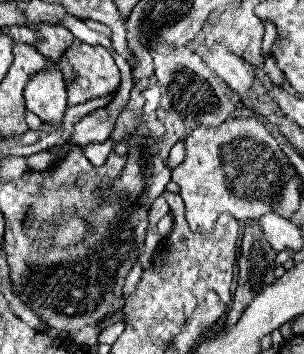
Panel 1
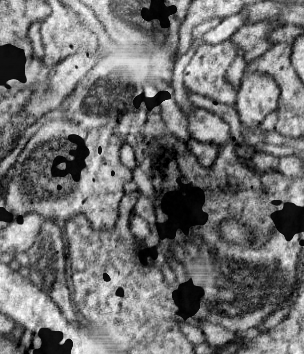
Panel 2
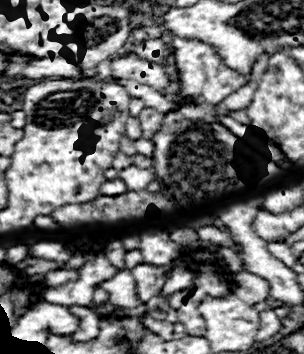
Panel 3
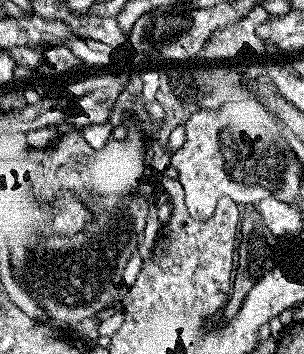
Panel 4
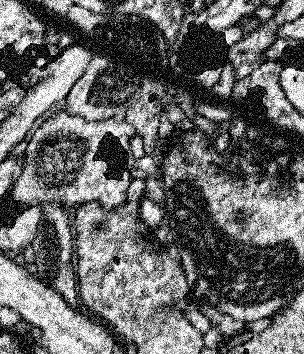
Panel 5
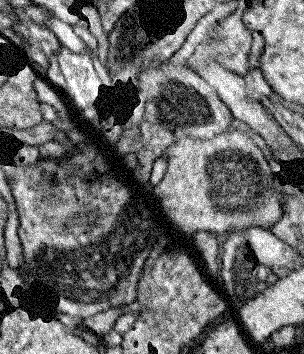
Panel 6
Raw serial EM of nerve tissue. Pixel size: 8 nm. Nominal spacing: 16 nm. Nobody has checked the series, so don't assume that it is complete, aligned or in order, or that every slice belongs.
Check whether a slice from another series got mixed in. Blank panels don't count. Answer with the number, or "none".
3

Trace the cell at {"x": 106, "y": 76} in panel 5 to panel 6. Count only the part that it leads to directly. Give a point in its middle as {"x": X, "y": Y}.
{"x": 178, "y": 96}

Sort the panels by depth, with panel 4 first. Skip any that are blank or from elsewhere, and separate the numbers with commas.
4, 1, 2, 6, 5

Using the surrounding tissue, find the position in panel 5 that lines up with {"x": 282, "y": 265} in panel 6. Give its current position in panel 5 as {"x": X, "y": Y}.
{"x": 9, "y": 246}

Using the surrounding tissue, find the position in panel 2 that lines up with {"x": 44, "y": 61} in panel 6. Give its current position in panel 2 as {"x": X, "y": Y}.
{"x": 251, "y": 54}

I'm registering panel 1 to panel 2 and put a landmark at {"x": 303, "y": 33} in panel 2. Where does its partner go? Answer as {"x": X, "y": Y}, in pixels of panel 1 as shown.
{"x": 0, "y": 33}

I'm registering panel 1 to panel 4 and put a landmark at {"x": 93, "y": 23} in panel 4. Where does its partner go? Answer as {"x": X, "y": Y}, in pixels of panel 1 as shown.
{"x": 92, "y": 5}

